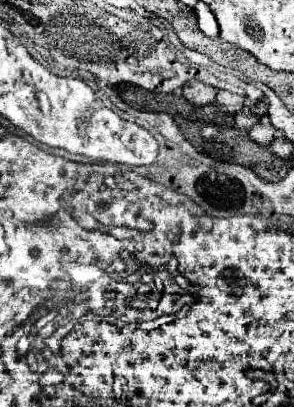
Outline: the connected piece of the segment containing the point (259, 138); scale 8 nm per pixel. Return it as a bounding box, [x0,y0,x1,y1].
[250,124,276,146]

